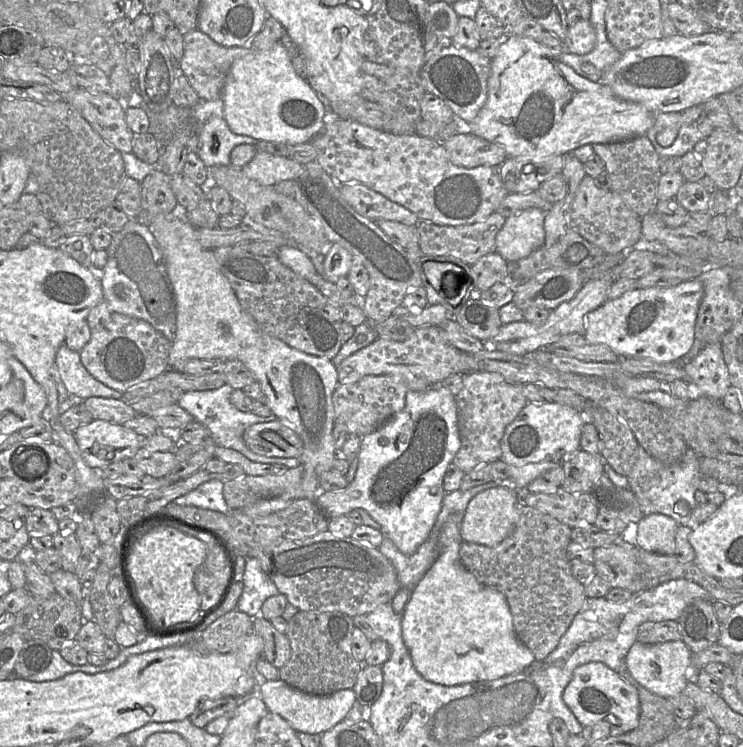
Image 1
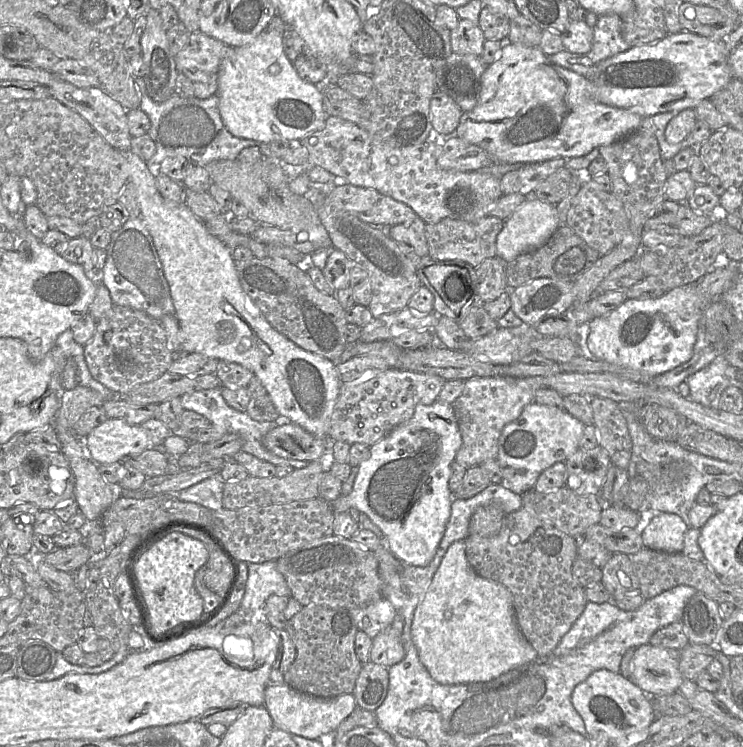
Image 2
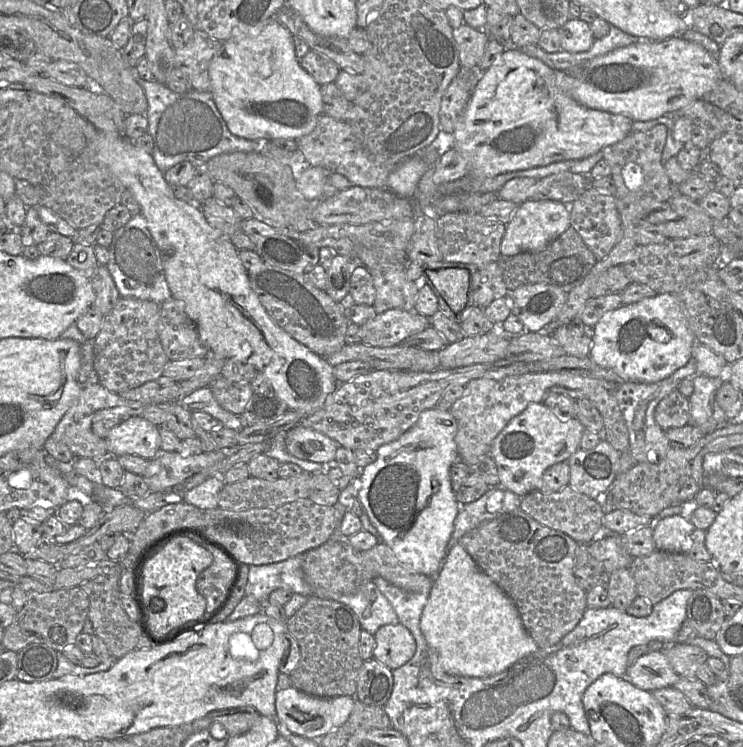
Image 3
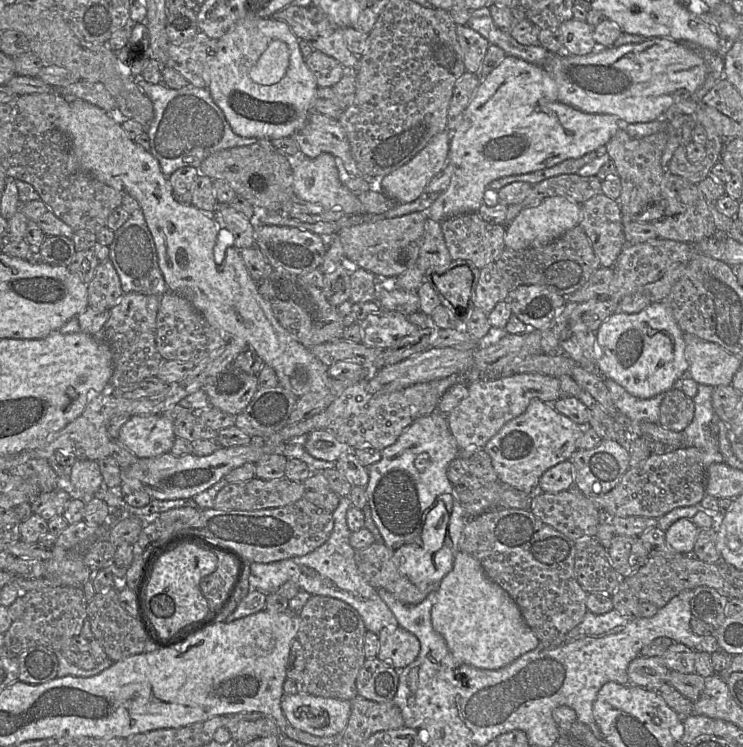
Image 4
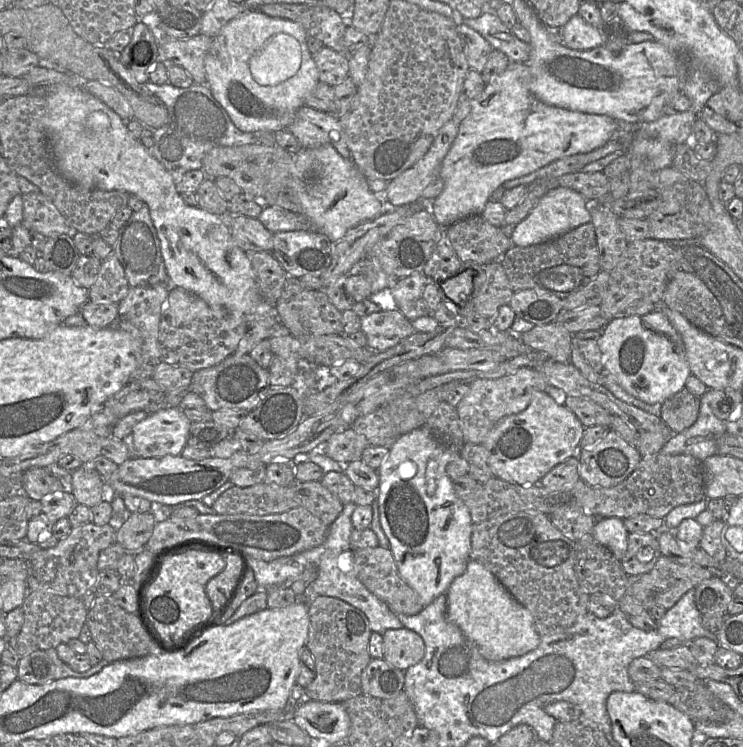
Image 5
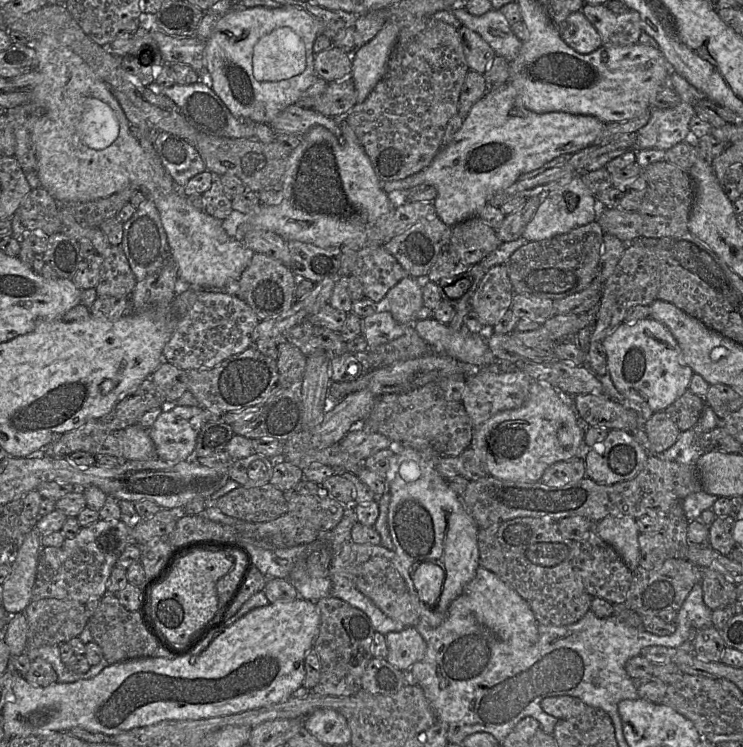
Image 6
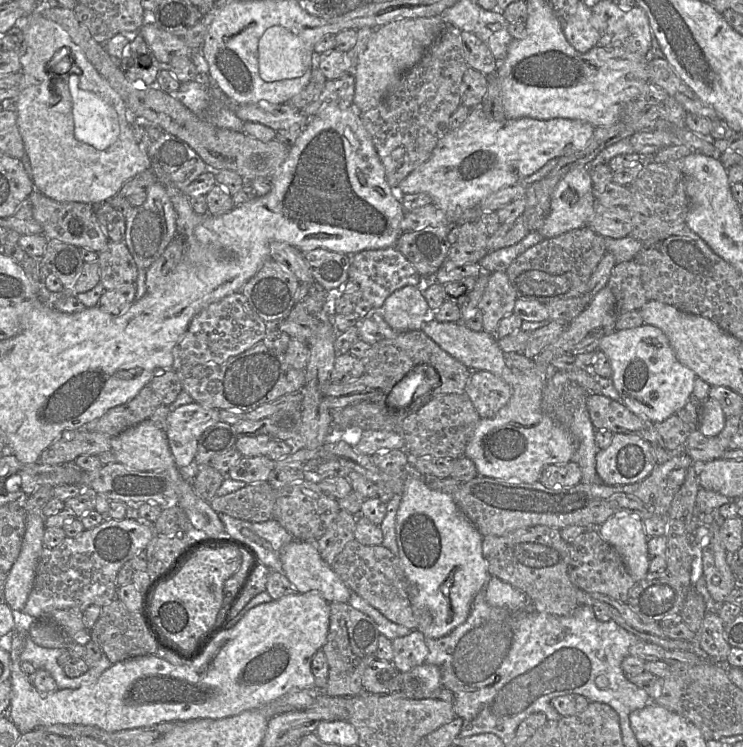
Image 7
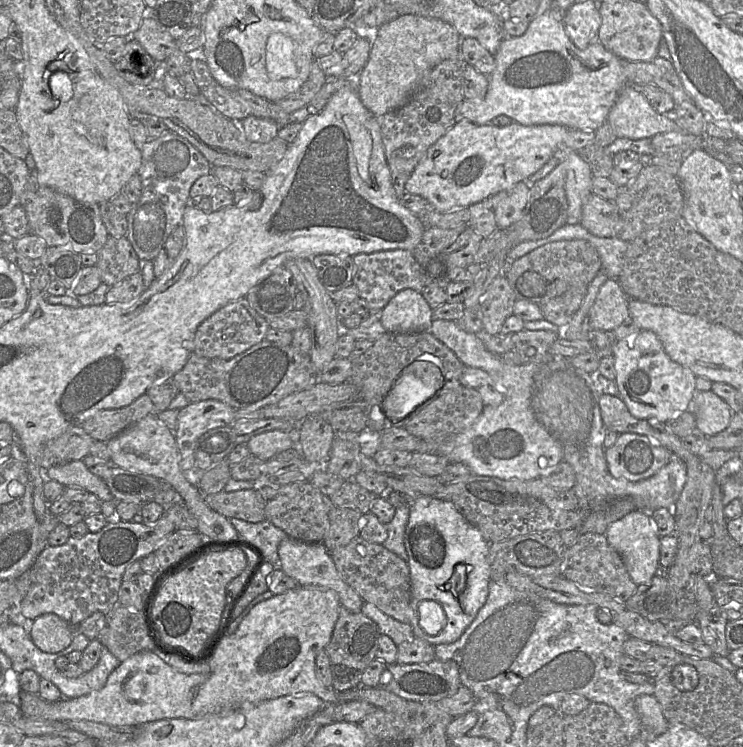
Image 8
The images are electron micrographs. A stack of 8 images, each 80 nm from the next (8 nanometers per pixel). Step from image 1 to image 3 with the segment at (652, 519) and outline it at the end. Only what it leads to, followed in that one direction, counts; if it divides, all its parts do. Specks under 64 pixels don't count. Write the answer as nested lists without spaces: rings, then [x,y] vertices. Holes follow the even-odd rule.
[[[680,515],[663,518],[653,528],[657,550],[687,554],[691,546],[691,535],[695,529],[690,521]]]

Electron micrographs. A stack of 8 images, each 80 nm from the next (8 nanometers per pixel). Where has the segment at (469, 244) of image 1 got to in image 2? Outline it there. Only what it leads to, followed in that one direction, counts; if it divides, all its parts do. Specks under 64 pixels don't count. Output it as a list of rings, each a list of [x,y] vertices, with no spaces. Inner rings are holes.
[[[489,215],[477,222],[444,218],[437,223],[426,223],[425,236],[429,256],[439,261],[466,262],[476,268],[485,259],[497,256],[496,239],[504,223],[504,220]]]

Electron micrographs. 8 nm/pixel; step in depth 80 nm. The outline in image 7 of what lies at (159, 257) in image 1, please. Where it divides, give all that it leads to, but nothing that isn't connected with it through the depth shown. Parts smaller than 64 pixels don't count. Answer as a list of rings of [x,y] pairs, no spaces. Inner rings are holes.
[[[160,181],[149,185],[146,189],[145,202],[133,207],[126,219],[123,242],[131,253],[138,270],[147,270],[164,252],[168,244],[177,235],[177,213]]]

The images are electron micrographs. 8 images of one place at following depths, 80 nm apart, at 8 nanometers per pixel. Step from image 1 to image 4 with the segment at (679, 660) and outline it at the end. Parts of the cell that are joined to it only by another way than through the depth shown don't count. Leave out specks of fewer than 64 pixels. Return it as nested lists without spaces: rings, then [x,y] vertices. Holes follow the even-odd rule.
[[[638,656],[628,666],[628,678],[632,685],[642,688],[667,683],[670,669],[659,656]]]

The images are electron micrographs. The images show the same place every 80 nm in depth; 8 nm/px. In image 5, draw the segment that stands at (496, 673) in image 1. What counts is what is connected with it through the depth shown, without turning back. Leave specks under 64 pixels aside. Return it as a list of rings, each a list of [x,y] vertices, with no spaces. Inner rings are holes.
[[[470,559],[465,572],[456,577],[446,591],[446,618],[460,628],[475,644],[479,653],[490,661],[522,656],[538,647],[541,636],[537,633],[530,611],[518,602],[504,585],[480,562]]]

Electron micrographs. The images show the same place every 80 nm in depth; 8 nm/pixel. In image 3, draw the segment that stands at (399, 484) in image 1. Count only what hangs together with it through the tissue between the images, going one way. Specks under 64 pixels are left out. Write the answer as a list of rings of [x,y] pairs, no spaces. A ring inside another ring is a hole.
[[[436,407],[424,410],[409,430],[395,441],[383,444],[377,449],[377,459],[362,468],[359,476],[357,497],[384,543],[390,547],[402,566],[433,577],[433,581],[446,561],[446,548],[461,506],[456,500],[456,492],[450,481],[450,468],[458,460],[456,433],[457,422],[449,410],[439,410]]]

